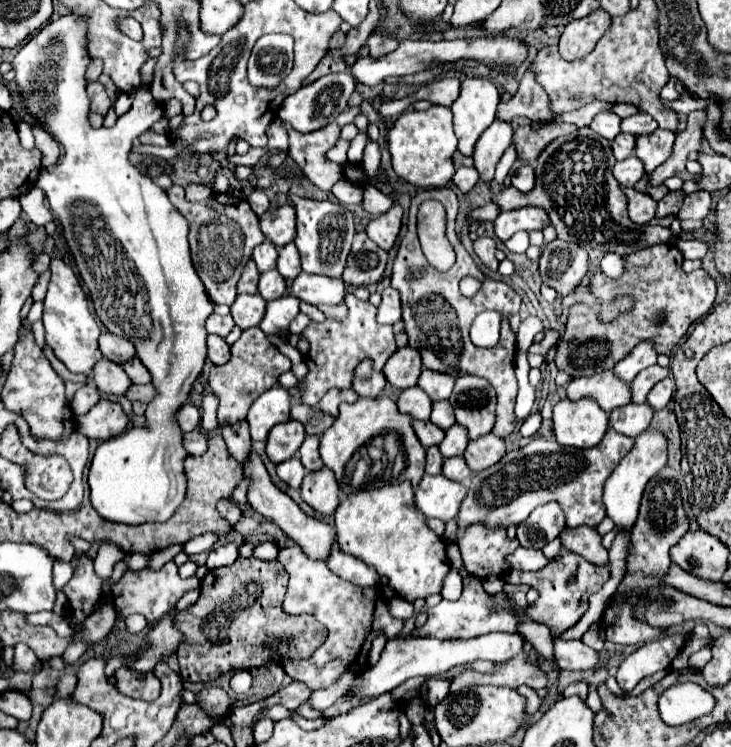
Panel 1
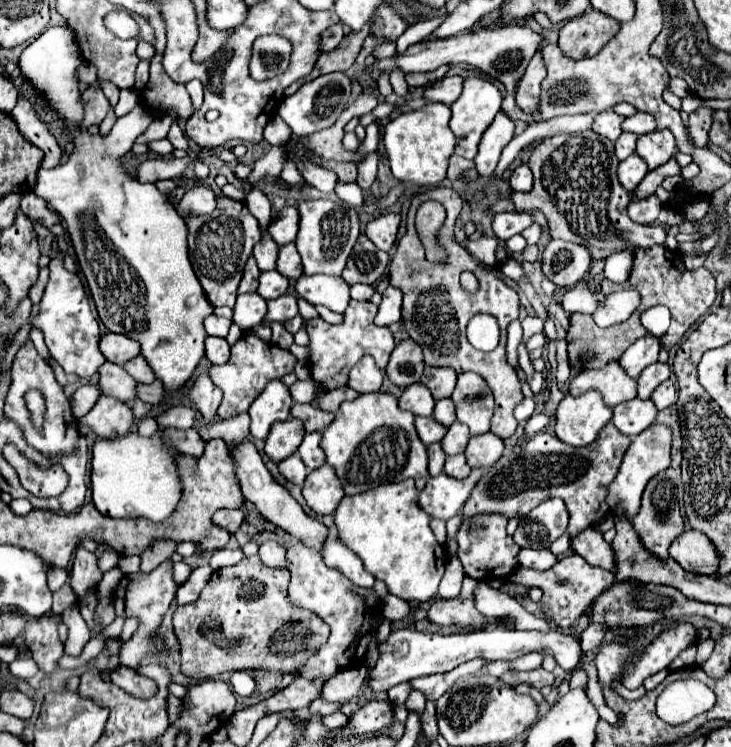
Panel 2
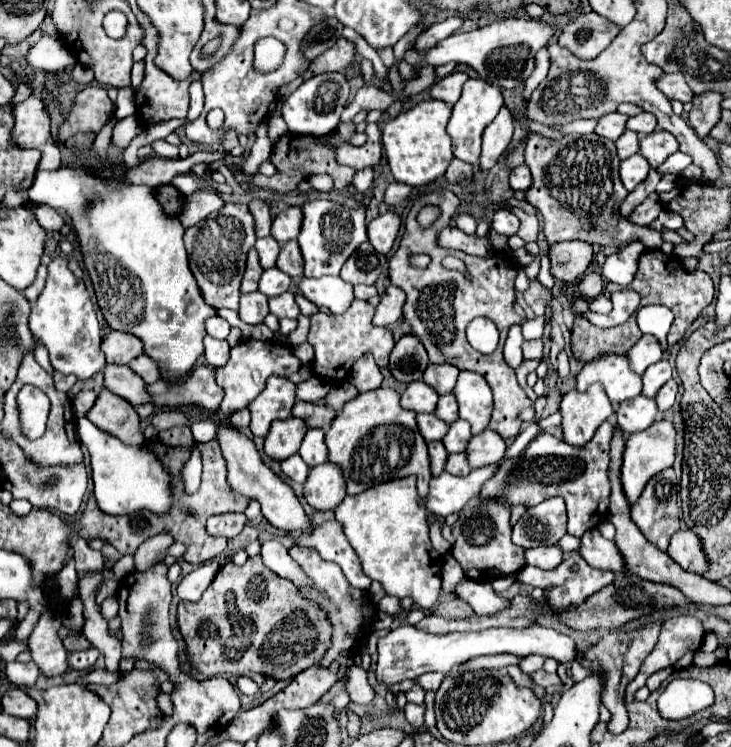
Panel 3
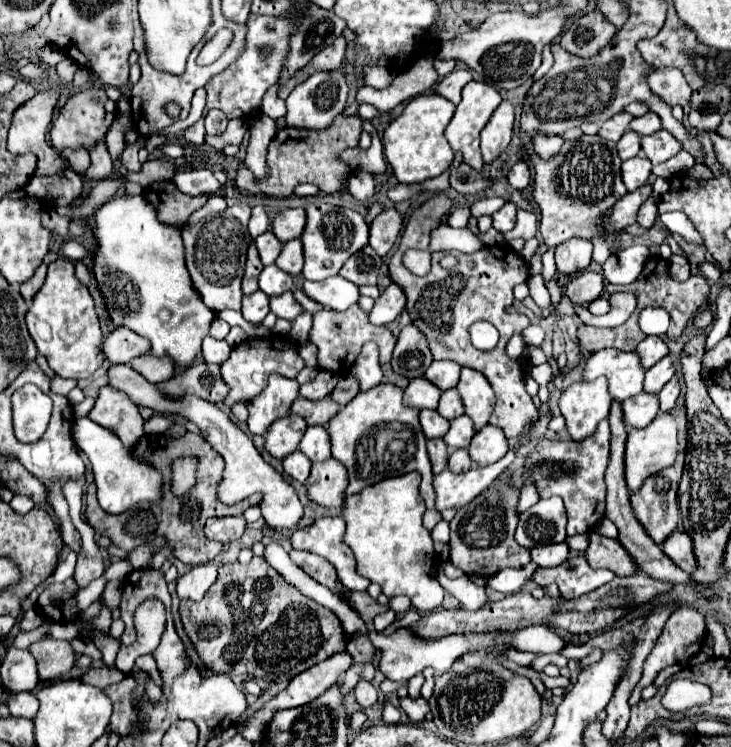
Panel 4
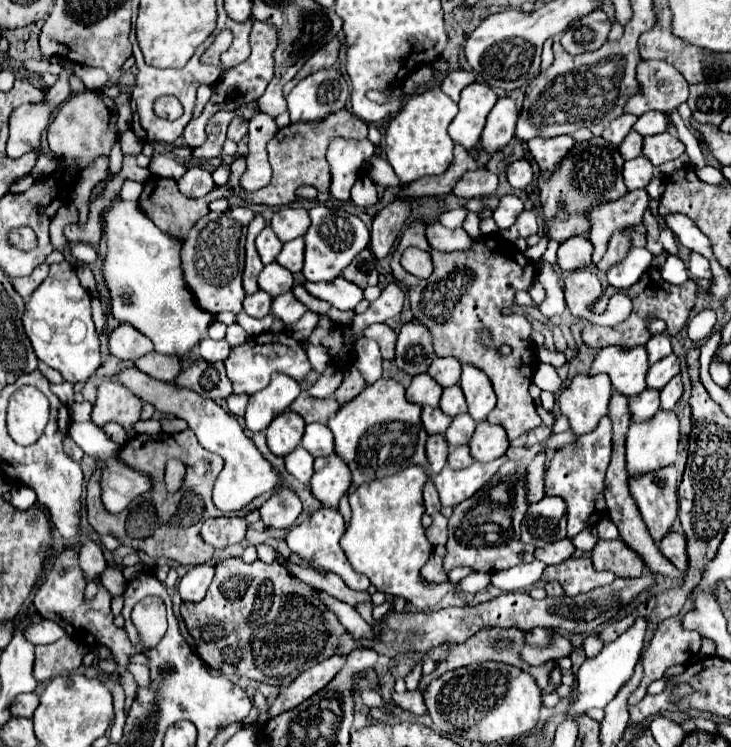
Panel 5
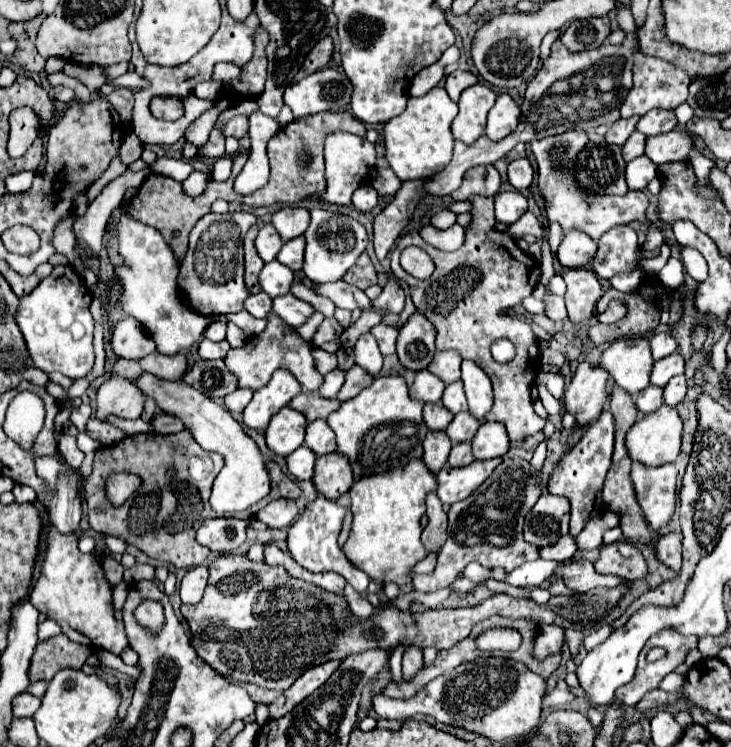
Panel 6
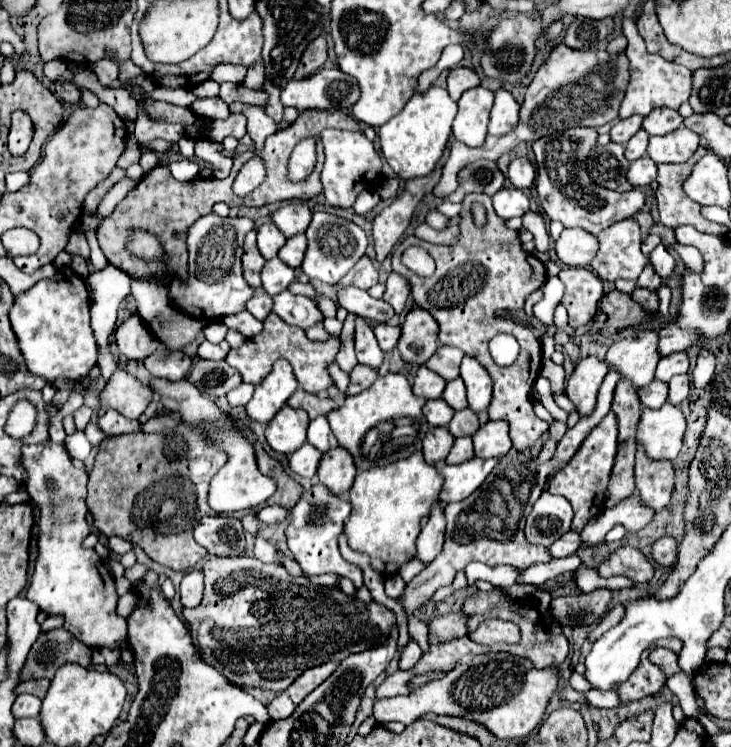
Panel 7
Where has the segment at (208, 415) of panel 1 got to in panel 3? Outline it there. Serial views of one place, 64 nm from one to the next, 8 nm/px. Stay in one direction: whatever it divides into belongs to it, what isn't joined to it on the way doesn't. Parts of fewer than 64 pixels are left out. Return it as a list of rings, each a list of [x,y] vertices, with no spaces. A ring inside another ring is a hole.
[[[198,366],[184,382],[168,384],[164,380],[156,380],[154,384],[146,386],[146,392],[152,398],[152,404],[158,408],[180,408],[194,404],[208,412],[216,412],[224,396],[224,390],[214,380],[212,366]]]

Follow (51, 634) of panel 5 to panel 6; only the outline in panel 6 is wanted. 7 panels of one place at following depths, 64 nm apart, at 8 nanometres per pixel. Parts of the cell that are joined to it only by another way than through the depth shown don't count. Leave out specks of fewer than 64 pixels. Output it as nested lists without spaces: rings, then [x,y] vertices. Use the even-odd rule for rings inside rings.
[[[44,620],[44,622],[38,624],[38,640],[40,642],[50,640],[50,638],[54,638],[58,634],[62,634],[62,630],[60,630],[60,626],[54,620]]]

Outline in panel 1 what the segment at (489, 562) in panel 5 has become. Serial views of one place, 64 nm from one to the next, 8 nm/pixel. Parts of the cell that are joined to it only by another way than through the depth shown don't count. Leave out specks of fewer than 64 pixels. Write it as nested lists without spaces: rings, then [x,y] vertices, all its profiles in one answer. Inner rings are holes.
[[[472,524],[472,528],[458,534],[458,546],[466,570],[482,580],[492,574],[504,576],[508,572],[504,556],[514,552],[518,542],[508,540],[504,528],[480,528],[480,524]]]

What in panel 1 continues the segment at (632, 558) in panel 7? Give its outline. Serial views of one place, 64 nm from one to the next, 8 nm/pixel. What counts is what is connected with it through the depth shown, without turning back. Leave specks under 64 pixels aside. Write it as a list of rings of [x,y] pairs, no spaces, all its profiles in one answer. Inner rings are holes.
[[[566,526],[564,532],[560,534],[562,548],[584,556],[592,564],[608,564],[608,552],[604,550],[600,540],[602,540],[600,534],[588,526],[578,526],[578,528]]]

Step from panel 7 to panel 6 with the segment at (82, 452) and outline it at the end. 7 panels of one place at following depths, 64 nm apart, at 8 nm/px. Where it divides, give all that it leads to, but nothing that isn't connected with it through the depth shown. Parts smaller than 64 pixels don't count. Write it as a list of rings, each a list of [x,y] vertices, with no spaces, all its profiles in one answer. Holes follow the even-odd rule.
[[[78,432],[76,436],[76,442],[78,442],[78,448],[86,454],[86,452],[96,452],[102,448],[102,444],[98,440],[94,440],[92,436],[88,436],[88,432]]]

